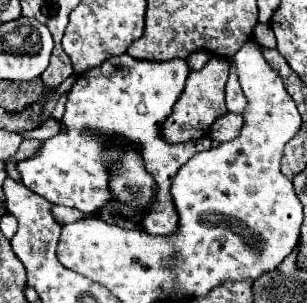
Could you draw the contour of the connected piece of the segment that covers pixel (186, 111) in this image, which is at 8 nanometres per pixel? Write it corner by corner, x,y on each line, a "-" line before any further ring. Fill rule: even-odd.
213,55
201,71
189,73
185,91
177,99
173,113
167,117
167,121
163,123
163,129
161,129
161,133
167,141
185,143
185,141
209,135
209,127
213,125
213,121
227,113
227,107
223,101
227,75
229,75
229,63
225,57
217,57
217,55

